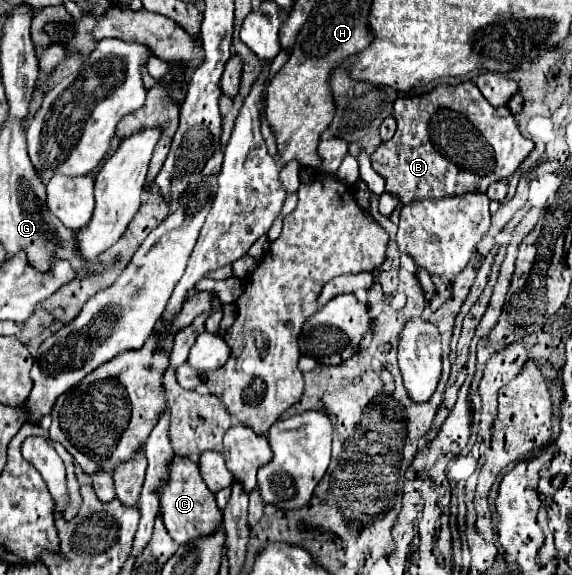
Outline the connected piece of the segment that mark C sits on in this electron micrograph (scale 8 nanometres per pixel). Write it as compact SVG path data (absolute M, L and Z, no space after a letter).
M177 454L173 456L169 464L169 480L157 488L157 496L159 496L159 508L161 508L161 518L165 522L165 528L169 530L171 538L179 544L211 534L215 532L215 526L221 526L223 522L223 514L215 502L213 492L203 482L199 474L199 466L189 458Z

